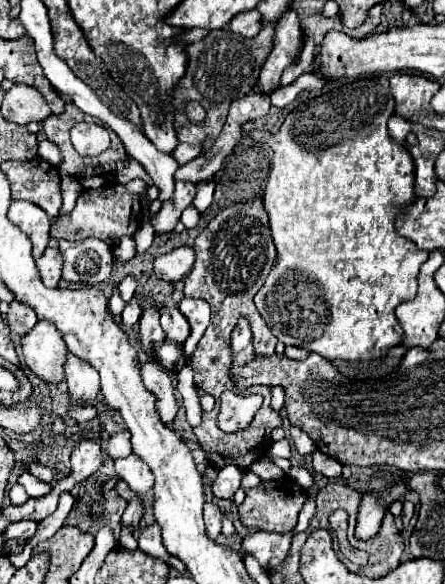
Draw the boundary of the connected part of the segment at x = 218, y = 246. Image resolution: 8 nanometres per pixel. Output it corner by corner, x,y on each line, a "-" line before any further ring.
262,198
226,206
196,238
194,250
196,264
184,280
184,294
188,298
206,300
212,308
212,320
190,358
190,366
194,368
194,386
214,396
218,404
224,390
234,390
234,384
230,380
230,334
238,318
246,316
250,320
254,332
254,352
274,352
274,346
278,342
252,302
276,258
276,248
270,236
268,214
264,210

